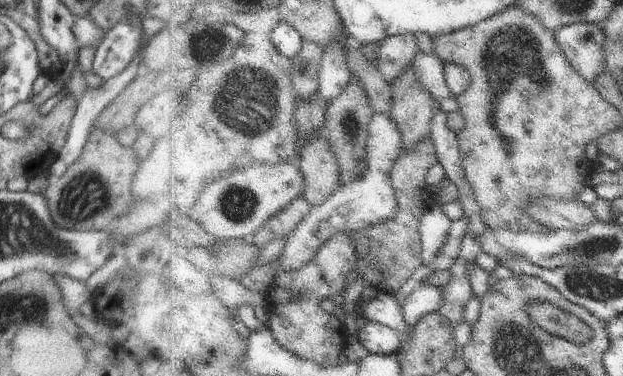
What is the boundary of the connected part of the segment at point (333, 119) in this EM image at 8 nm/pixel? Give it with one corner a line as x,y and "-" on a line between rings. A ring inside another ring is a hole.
352,77
349,87
345,89
343,95
333,99
332,103
327,107
327,118
325,127
330,135
331,147
339,157
339,163
342,169
341,185
349,185
361,177
365,177
365,173
369,171
369,136
371,135
371,122
375,119
376,113
373,105
370,103
371,97
367,93
367,89
361,85
361,81
357,77

